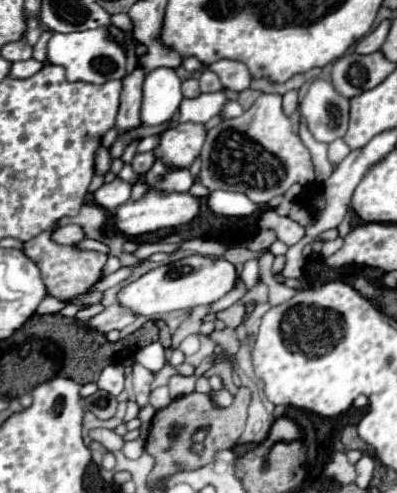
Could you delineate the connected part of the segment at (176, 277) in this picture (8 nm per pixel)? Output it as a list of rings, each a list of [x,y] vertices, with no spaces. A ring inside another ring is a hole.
[[[188,255],[174,263],[156,267],[142,275],[140,279],[128,283],[118,293],[118,303],[130,307],[136,315],[158,315],[170,311],[188,311],[198,305],[212,305],[222,299],[228,291],[236,287],[238,273],[236,267],[226,259],[216,259],[210,255]]]

